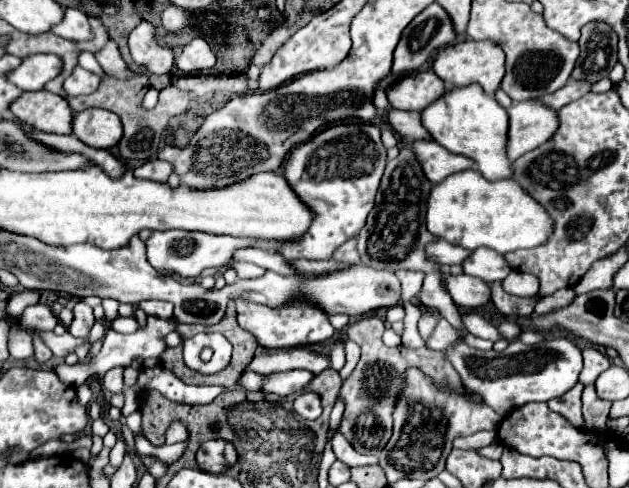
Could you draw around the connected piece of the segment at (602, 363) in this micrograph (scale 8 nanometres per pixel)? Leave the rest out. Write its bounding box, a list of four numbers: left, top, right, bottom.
[579,347,611,385]

